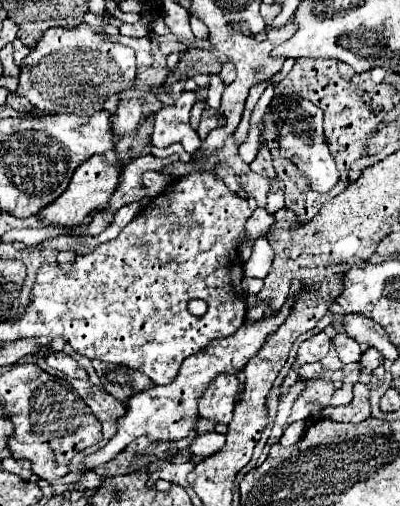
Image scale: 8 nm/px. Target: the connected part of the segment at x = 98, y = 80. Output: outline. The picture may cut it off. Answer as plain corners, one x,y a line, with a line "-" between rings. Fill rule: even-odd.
49,28
39,38
37,46
29,52
29,56
21,64
17,96
27,98
41,112
57,112
57,114
95,114
107,110
111,114
117,112
121,94
133,86
135,80
135,52
127,46
109,42
103,38
99,30
65,30
65,28

